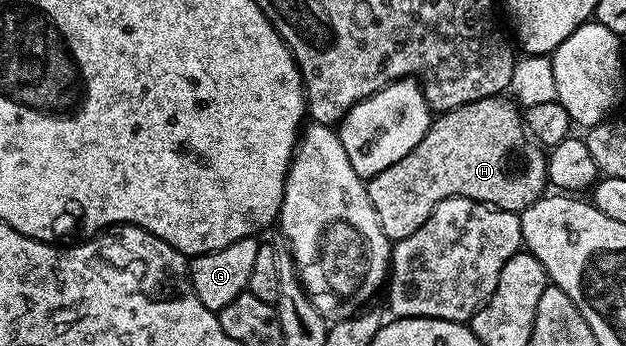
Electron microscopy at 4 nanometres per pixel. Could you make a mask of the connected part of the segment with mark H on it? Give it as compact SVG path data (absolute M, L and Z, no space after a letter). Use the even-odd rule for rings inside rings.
M501 96L484 98L438 113L430 121L429 131L415 149L407 152L403 160L391 164L391 168L383 168L383 172L368 179L371 204L379 216L383 232L390 240L398 242L411 236L411 232L422 226L427 216L431 216L434 208L448 198L470 198L476 202L486 202L488 206L498 206L501 210L520 212L546 193L549 177L546 155L540 145L531 141L522 111L512 101L505 100Z

